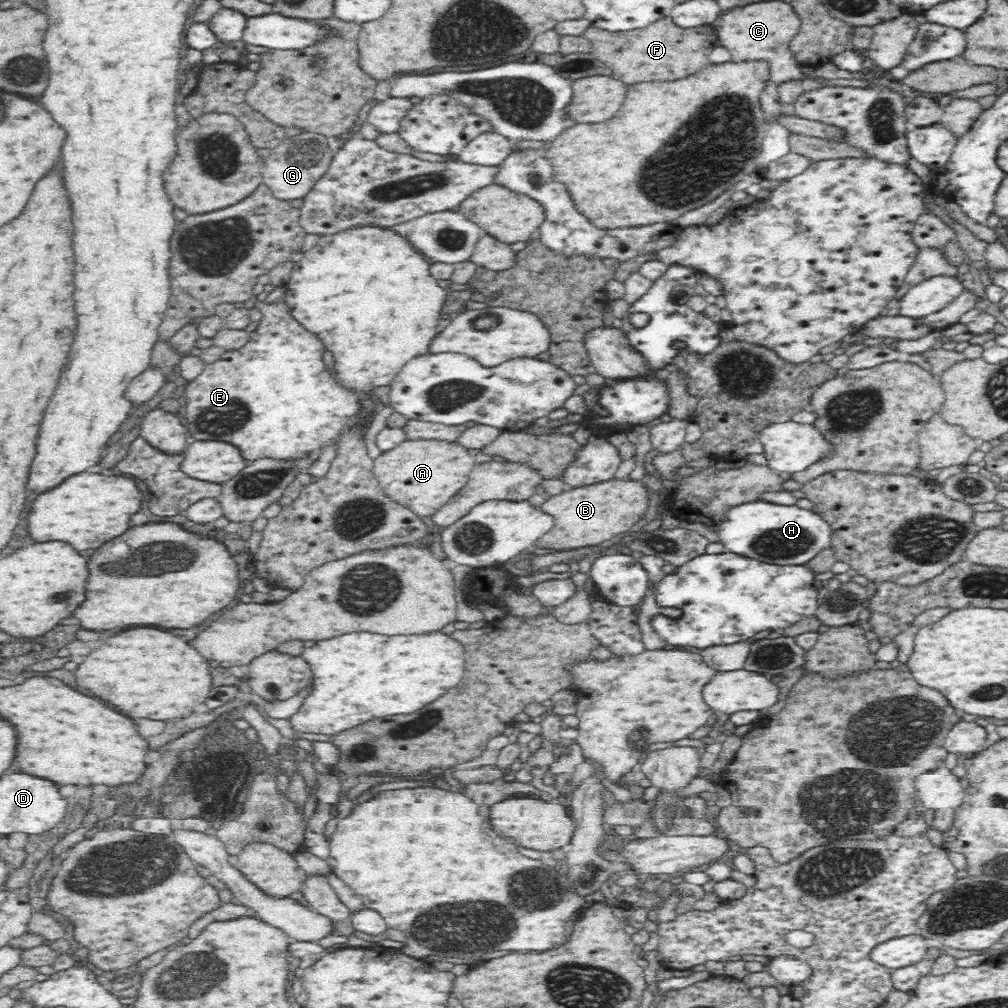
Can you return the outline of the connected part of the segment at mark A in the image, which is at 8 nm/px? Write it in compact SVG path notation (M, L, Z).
M406 440L373 460L372 476L386 496L424 518L440 510L466 486L476 465L474 453L458 442Z

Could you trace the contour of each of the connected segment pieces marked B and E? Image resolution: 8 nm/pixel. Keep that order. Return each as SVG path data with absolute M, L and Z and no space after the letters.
M628 477L618 480L610 479L604 482L575 487L553 496L545 496L541 509L554 516L554 526L536 543L539 548L554 550L570 550L595 546L612 540L618 534L630 531L630 528L642 518L650 504L648 488L638 480Z
M276 299L275 302L257 301L256 308L262 312L262 318L258 322L256 330L249 334L248 342L238 350L226 351L218 360L212 363L205 363L204 370L194 380L187 383L185 388L185 402L182 409L182 416L185 427L187 428L191 440L218 440L218 442L230 442L234 446L240 448L241 455L245 460L258 460L258 458L272 459L300 459L303 455L309 453L317 453L322 444L332 439L337 439L342 432L348 429L354 418L356 418L363 410L362 396L344 388L342 384L338 384L338 380L332 376L330 370L326 370L324 366L324 344L320 338L314 338L312 332L308 332L304 326L300 326L290 312L290 307L282 299Z

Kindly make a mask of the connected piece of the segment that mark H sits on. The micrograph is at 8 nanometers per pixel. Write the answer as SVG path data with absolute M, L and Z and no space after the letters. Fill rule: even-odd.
M758 500L731 507L727 512L724 520L714 529L728 552L784 566L808 562L822 550L831 547L831 526L813 510Z

